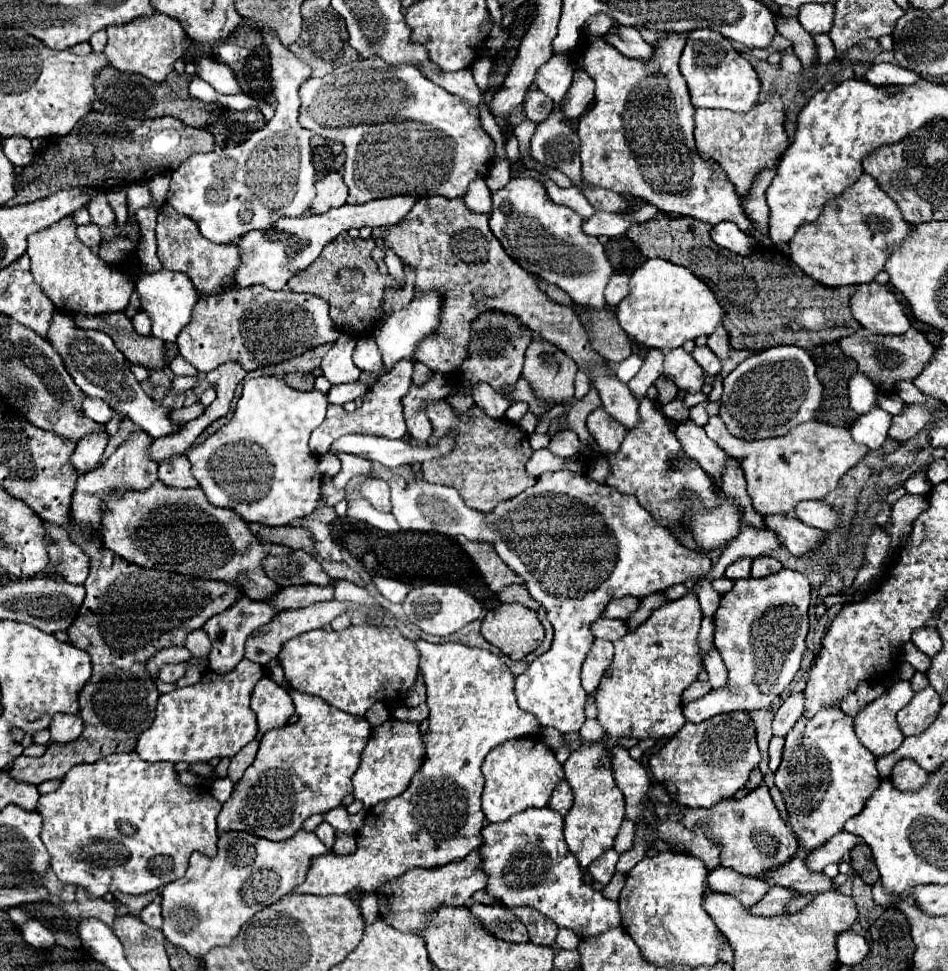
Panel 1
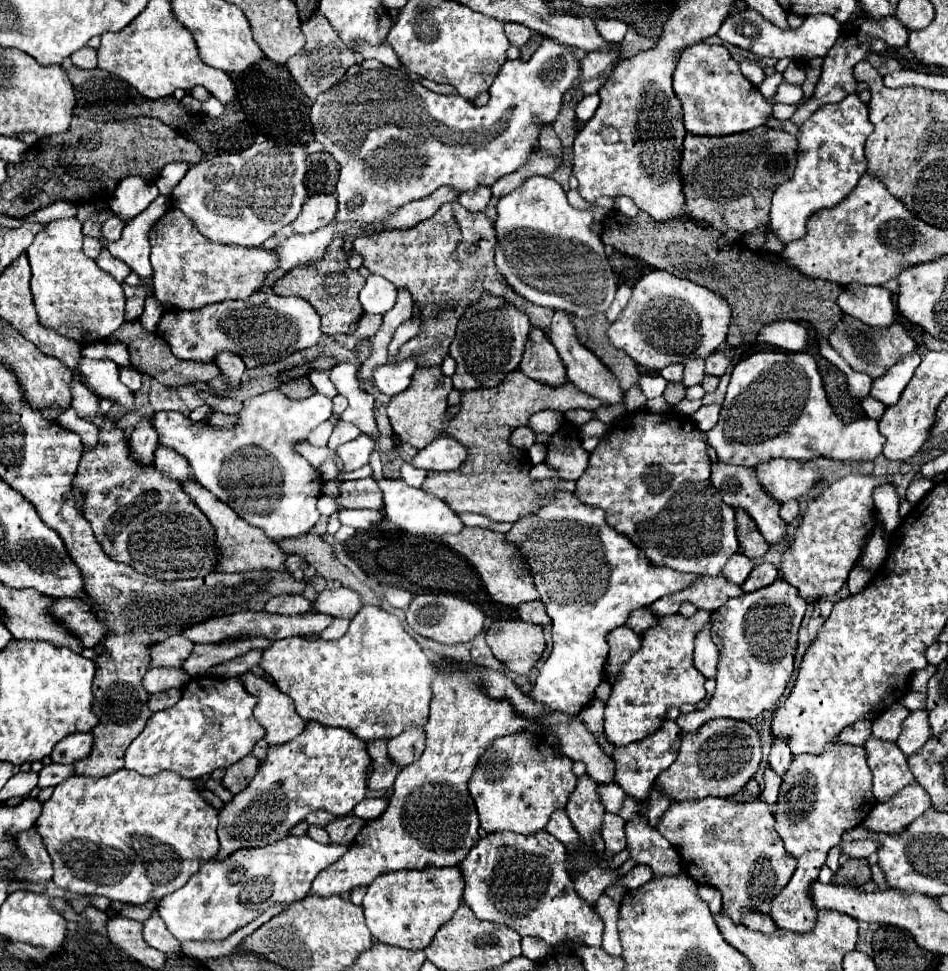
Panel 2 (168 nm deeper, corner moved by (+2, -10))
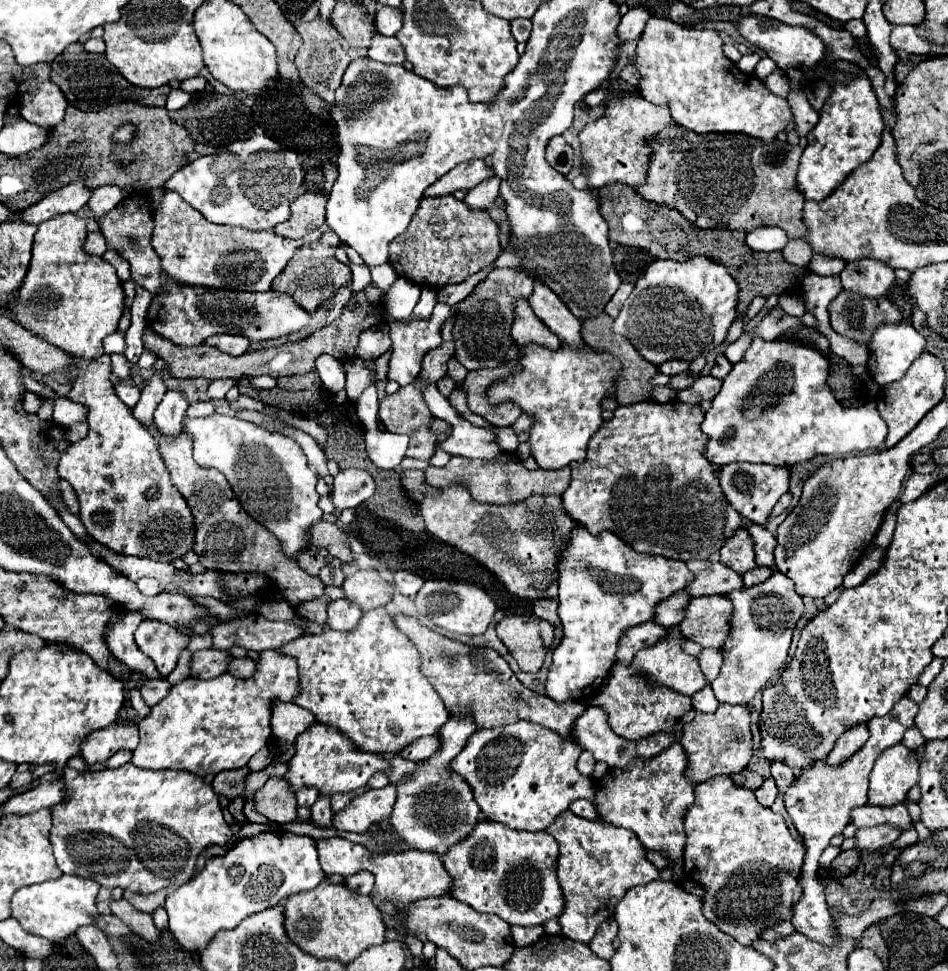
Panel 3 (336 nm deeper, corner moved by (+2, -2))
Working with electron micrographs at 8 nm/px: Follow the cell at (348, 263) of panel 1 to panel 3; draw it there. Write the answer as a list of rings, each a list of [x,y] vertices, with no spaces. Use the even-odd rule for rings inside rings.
[[[327,230],[321,236],[319,242],[313,242],[309,246],[301,246],[295,252],[295,256],[289,260],[287,268],[273,280],[271,290],[287,294],[299,306],[303,306],[303,310],[315,312],[317,306],[321,302],[325,302],[329,296],[333,296],[337,288],[341,288],[343,284],[351,282],[351,268],[347,268],[347,264],[343,264],[343,262],[339,262],[335,258],[337,246],[339,246],[339,236],[333,230]]]

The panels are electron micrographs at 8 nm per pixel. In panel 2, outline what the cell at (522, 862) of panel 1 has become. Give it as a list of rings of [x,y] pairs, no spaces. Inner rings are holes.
[[[495,832],[481,838],[461,862],[465,878],[463,902],[479,920],[491,920],[517,930],[521,936],[537,936],[547,944],[579,942],[601,946],[603,920],[573,886],[567,872],[567,848],[549,832],[531,836]]]

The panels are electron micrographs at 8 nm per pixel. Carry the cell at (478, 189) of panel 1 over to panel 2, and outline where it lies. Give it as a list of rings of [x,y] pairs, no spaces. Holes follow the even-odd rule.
[[[477,188],[475,192],[465,192],[459,196],[459,204],[465,206],[469,212],[485,212],[487,204],[489,204],[489,198],[491,198],[491,190],[489,188]]]

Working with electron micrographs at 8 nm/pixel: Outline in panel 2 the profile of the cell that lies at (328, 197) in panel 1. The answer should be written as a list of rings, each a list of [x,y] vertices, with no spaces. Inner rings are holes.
[[[313,194],[307,198],[301,214],[291,226],[295,232],[301,232],[301,234],[315,232],[317,228],[331,224],[335,220],[335,212],[337,212],[335,194]]]

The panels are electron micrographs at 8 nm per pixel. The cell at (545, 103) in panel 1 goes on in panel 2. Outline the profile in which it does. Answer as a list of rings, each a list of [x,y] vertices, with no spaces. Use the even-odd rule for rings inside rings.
[[[545,124],[541,128],[541,134],[539,134],[539,144],[543,144],[545,150],[551,150],[551,154],[559,156],[559,146],[561,146],[561,140],[557,138],[557,134],[553,132],[553,126],[551,124]]]

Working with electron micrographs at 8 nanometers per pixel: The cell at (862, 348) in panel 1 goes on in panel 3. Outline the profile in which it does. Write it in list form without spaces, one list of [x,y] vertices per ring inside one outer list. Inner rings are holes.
[[[839,292],[837,298],[829,304],[829,318],[831,318],[831,328],[841,336],[869,344],[875,326],[881,322],[899,322],[901,312],[885,296],[881,300],[867,300],[857,292]]]

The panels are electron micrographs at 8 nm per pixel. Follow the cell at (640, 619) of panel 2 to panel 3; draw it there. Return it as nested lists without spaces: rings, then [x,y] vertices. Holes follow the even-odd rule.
[[[681,590],[681,592],[673,594],[671,598],[663,600],[663,602],[657,606],[655,622],[657,622],[657,624],[663,624],[665,628],[679,626],[681,620],[685,618],[685,610],[687,610],[687,604],[689,604],[689,602],[691,602],[689,592]]]

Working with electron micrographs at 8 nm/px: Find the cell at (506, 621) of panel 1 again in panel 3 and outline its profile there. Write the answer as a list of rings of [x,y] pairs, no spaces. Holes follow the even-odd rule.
[[[505,616],[499,624],[497,624],[497,634],[501,638],[501,642],[509,648],[511,656],[517,660],[519,668],[523,672],[539,672],[543,662],[545,662],[545,654],[553,644],[553,626],[537,616]]]

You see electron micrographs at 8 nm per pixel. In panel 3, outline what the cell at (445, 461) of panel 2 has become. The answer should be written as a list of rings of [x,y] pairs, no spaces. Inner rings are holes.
[[[459,414],[451,416],[453,432],[451,436],[441,442],[439,446],[449,452],[451,456],[465,456],[465,458],[481,458],[481,460],[497,460],[505,452],[499,448],[497,438],[493,432],[485,428],[477,428],[469,424]]]

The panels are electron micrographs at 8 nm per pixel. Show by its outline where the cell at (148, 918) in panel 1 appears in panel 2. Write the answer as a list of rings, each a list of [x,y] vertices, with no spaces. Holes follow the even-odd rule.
[[[159,914],[151,916],[149,920],[143,922],[143,938],[149,946],[165,952],[165,954],[175,954],[181,950],[181,944],[177,942],[177,938],[167,930],[167,926],[163,924],[163,920],[159,918]]]

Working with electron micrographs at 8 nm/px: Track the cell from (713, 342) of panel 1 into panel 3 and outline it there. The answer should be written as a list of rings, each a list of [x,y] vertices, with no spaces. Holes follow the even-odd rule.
[[[719,354],[717,360],[715,360],[715,366],[711,368],[711,376],[719,378],[719,380],[725,380],[727,374],[729,374],[729,370],[731,370],[731,362],[723,354]]]

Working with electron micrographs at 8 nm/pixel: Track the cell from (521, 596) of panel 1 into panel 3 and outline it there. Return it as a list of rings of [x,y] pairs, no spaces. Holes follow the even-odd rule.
[[[553,598],[551,600],[537,600],[535,606],[533,606],[533,612],[535,612],[535,616],[551,622],[553,626],[559,626],[561,620],[557,616],[557,606],[559,606],[559,602],[553,600]]]

